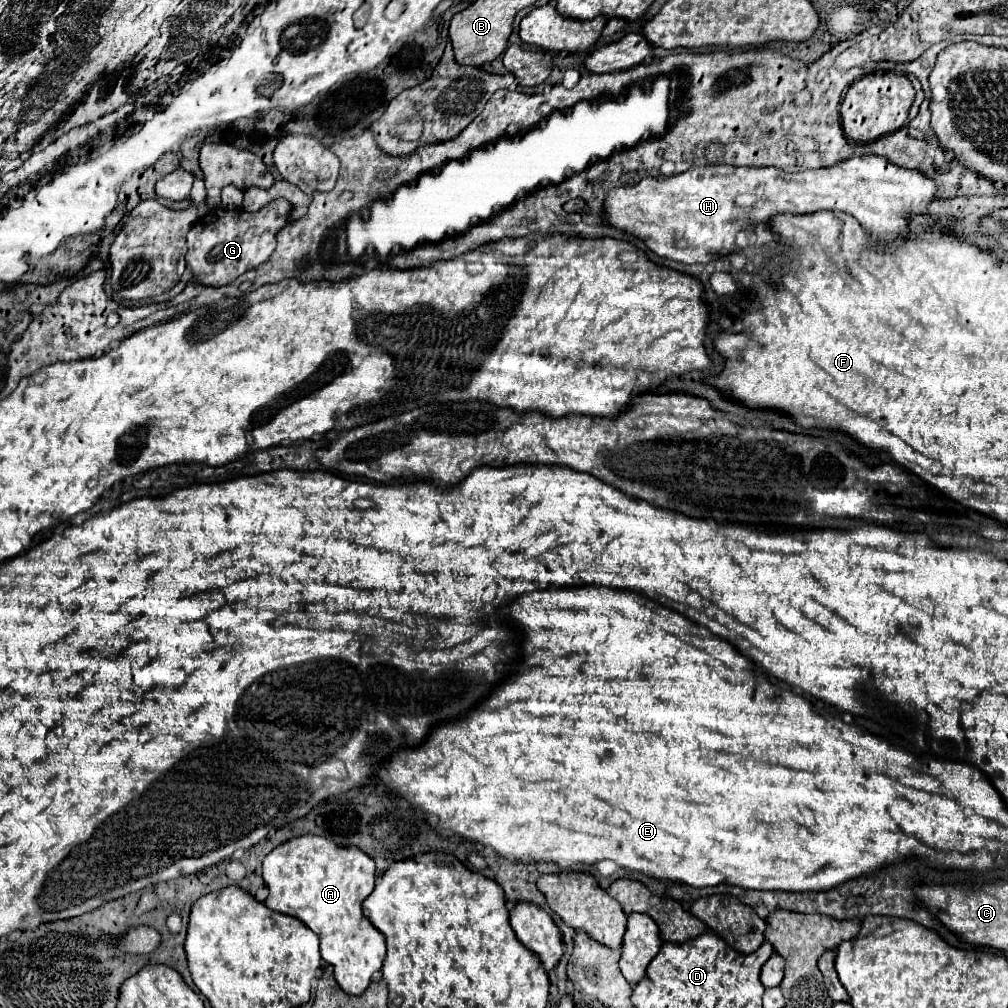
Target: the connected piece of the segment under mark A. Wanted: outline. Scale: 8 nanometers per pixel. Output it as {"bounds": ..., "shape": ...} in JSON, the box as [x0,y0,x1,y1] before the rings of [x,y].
{"bounds":[263,835,385,995],"shape":[[[317,835],[289,839],[263,861],[263,881],[269,889],[265,905],[305,923],[321,943],[321,957],[333,965],[335,981],[349,995],[359,995],[385,959],[385,937],[361,911],[363,899],[375,887],[375,861],[357,847],[339,847]]]}

